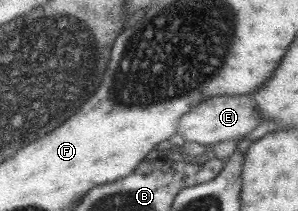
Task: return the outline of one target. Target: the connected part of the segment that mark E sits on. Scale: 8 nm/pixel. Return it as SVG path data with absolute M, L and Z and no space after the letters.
M249 95L214 96L206 98L190 109L190 111L184 113L184 116L178 120L178 130L176 132L182 136L183 141L194 141L194 143L204 146L220 141L241 139L260 123L258 106Z

